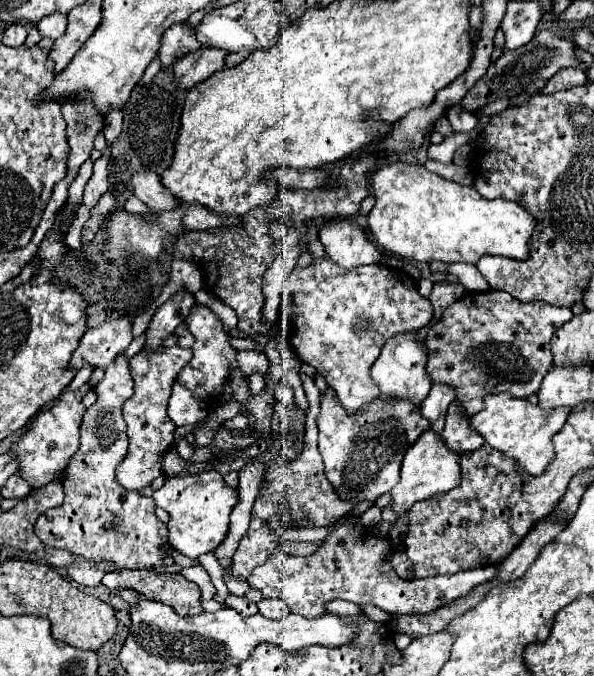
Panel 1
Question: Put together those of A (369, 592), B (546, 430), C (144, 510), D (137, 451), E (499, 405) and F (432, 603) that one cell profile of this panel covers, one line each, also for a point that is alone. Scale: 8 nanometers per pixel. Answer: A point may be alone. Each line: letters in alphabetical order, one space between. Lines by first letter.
A F
B E
C
D

